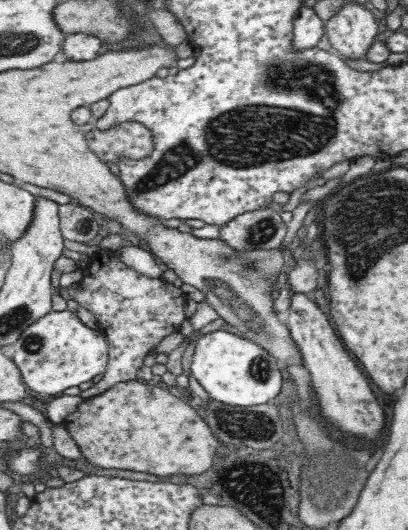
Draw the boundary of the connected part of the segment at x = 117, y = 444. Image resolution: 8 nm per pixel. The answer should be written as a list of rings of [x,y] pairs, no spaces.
[[[132,380],[123,384],[115,385],[114,388],[109,389],[105,393],[101,393],[97,397],[85,399],[81,405],[73,412],[67,415],[67,419],[62,423],[68,430],[70,436],[75,440],[75,443],[81,448],[82,457],[93,465],[103,467],[103,469],[125,469],[127,471],[140,471],[151,473],[156,476],[175,475],[176,473],[183,475],[193,475],[203,473],[213,461],[216,453],[219,453],[219,445],[221,443],[216,437],[207,429],[207,425],[203,423],[201,416],[185,401],[177,396],[171,394],[169,388],[161,384],[153,384],[152,382],[145,384],[144,381]]]

